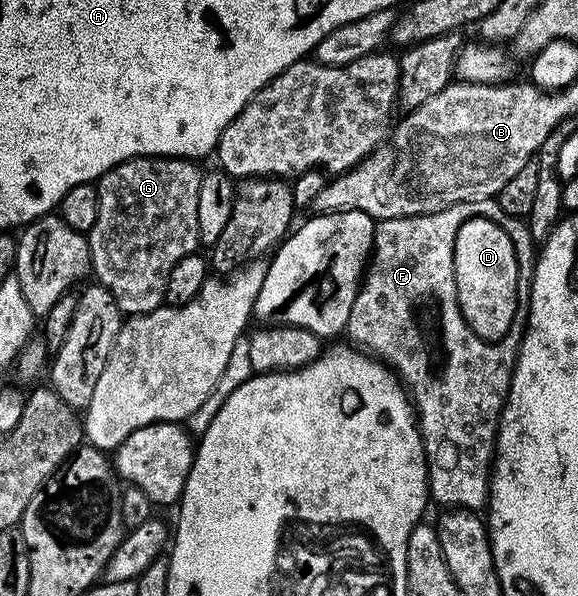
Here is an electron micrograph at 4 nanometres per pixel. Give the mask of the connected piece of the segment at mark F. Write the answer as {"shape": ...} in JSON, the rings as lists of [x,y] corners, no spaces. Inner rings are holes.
{"shape":[[[492,197],[490,199],[482,199],[481,201],[458,203],[452,207],[446,207],[437,213],[429,213],[428,215],[379,219],[375,224],[375,246],[369,256],[369,266],[365,271],[365,282],[360,286],[357,297],[353,301],[353,309],[349,313],[349,321],[347,322],[347,330],[345,332],[346,338],[351,338],[352,340],[348,340],[358,350],[374,357],[378,362],[386,363],[401,380],[413,404],[413,410],[419,424],[419,432],[423,435],[423,452],[427,455],[427,490],[434,502],[436,499],[437,502],[443,503],[439,505],[447,509],[479,509],[487,502],[489,472],[493,466],[495,457],[495,433],[499,430],[499,415],[503,412],[503,404],[507,401],[507,390],[511,388],[511,373],[515,369],[515,357],[519,350],[520,341],[520,336],[518,334],[515,335],[515,333],[508,334],[500,342],[487,342],[483,340],[463,319],[462,310],[459,307],[457,285],[454,279],[454,239],[457,237],[461,225],[465,224],[465,221],[479,216],[496,222],[501,229],[505,229],[505,232],[509,235],[509,240],[515,246],[516,261],[519,262],[520,272],[530,272],[537,258],[537,240],[531,236],[528,224],[524,220],[514,219],[509,213],[505,213],[505,209],[501,209],[498,198]]]}

